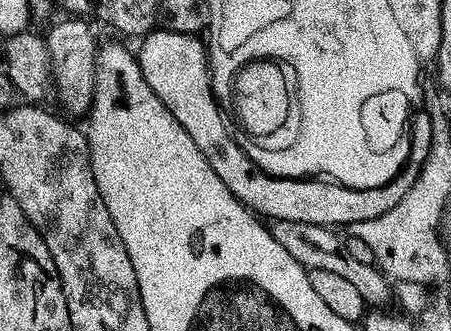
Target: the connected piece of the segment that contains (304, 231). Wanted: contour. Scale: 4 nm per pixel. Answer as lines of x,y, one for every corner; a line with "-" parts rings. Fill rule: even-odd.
288,219
271,220
268,228
272,239
276,239
276,243
280,243
280,247
284,247
284,251
288,251
288,255
292,255
292,259
296,259
296,263
303,265
307,271
311,269
332,271
334,269
336,275
341,275
348,283
356,286
356,291
360,291
367,306
382,307
387,304
386,300
389,297
391,300
392,285
387,276
376,264
360,263
359,260
348,255
343,245
343,238
341,236
338,238
333,228
316,223
296,223

